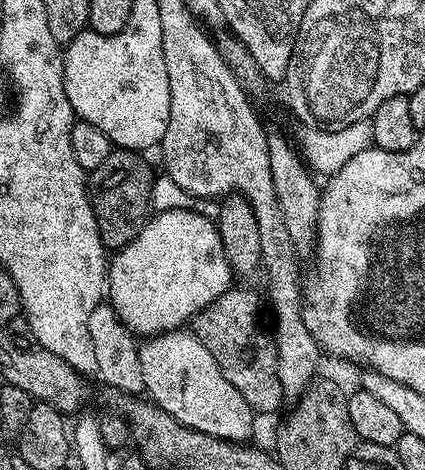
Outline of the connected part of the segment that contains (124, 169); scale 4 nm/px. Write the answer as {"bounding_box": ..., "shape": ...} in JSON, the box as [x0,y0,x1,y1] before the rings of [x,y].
{"bounding_box":[88,150,154,249],"shape":[[[113,150],[106,162],[88,176],[88,201],[92,203],[105,249],[124,248],[150,219],[154,171],[140,156],[143,155],[136,150]]]}

